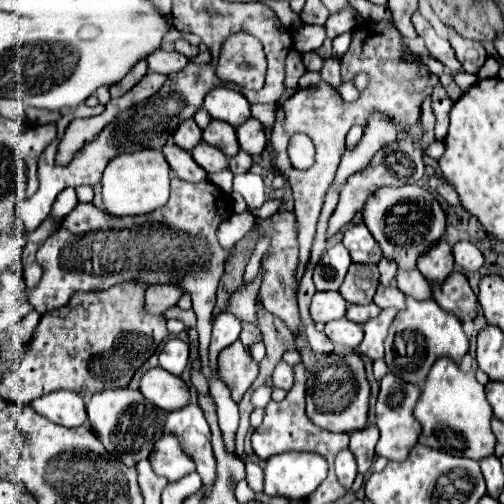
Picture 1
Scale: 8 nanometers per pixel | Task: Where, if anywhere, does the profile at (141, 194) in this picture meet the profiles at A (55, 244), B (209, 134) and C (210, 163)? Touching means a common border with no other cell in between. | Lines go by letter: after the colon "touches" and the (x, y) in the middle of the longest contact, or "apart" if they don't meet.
A: touches (145, 213)
B: apart
C: apart

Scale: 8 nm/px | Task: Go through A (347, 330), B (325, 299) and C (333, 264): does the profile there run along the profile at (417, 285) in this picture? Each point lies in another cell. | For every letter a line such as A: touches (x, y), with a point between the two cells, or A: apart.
A: apart
B: apart
C: apart

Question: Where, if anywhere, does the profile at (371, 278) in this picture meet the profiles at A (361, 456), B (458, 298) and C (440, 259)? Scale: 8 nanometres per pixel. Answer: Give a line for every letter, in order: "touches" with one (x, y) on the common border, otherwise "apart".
A: apart
B: apart
C: apart

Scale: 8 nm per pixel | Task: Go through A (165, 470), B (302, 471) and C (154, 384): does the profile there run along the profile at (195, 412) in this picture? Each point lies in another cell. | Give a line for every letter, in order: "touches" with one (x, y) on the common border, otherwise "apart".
A: touches (183, 448)
B: apart
C: touches (178, 408)

